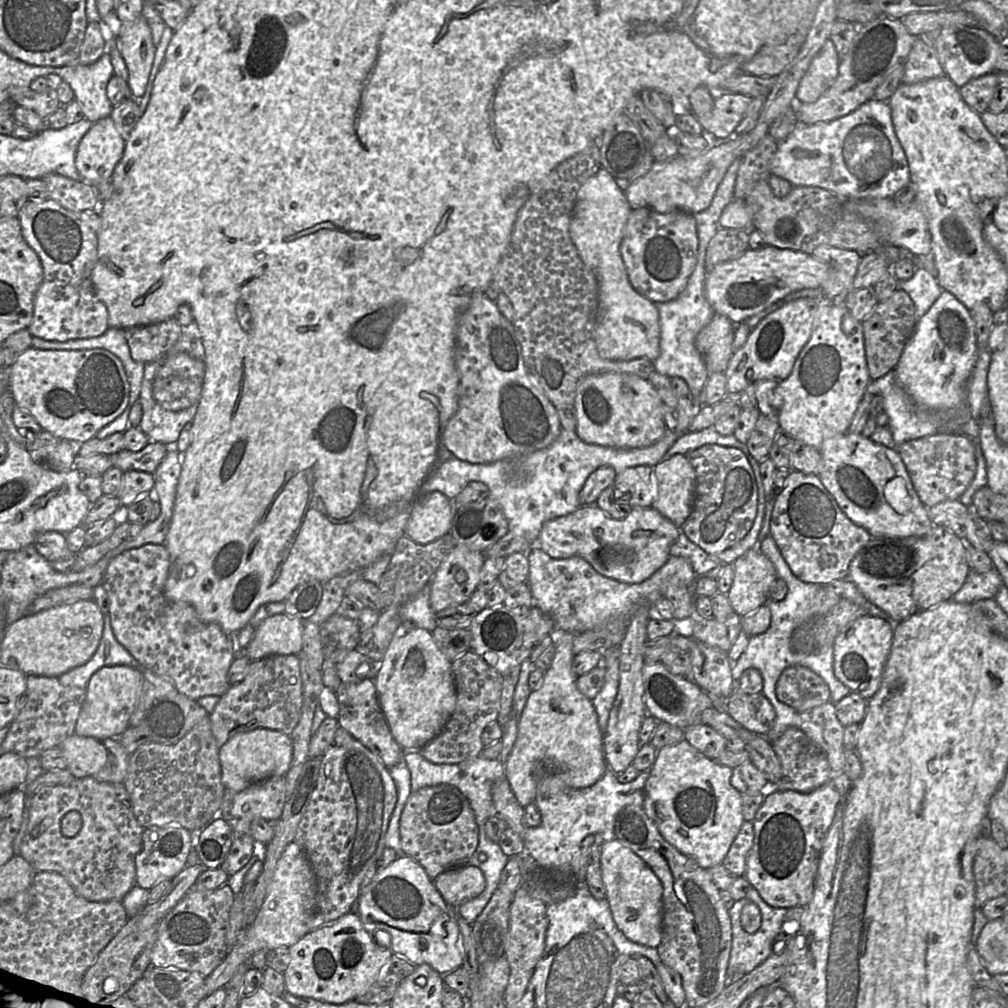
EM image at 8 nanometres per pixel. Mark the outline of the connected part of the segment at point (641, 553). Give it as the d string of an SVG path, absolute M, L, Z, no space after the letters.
M595 504L545 522L537 545L556 559L580 556L601 575L625 584L637 584L658 571L670 556L670 547L681 534L667 517L653 507L633 507L623 519L608 516Z

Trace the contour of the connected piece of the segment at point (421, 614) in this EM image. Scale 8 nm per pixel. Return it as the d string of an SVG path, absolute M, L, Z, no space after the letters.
M430 584L426 585L418 594L404 603L399 611L402 622L410 621L415 627L433 631L437 624L435 613L430 604Z

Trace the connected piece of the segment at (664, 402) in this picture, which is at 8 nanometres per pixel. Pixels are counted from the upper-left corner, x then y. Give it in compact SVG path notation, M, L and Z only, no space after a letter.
M653 371L648 381L658 396L666 430L682 434L688 432L697 414L698 403L690 396L678 396L668 376Z

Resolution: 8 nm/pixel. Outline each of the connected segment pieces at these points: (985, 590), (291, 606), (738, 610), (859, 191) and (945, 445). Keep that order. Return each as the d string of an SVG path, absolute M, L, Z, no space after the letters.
M994 567L986 573L970 571L961 588L950 600L956 603L973 603L977 600L991 599L1002 586L1002 578Z
M311 580L297 586L284 600L284 613L301 620L309 619L316 611L323 593L323 583Z
M754 547L733 562L734 578L727 593L733 611L740 617L764 606L775 580L775 567Z
M870 99L851 113L830 122L815 124L797 123L778 149L770 164L771 175L789 181L793 187L814 186L833 192L845 199L893 198L910 183L906 154L896 136L892 111L887 101Z
M935 433L907 441L897 448L913 487L926 508L959 499L975 476L976 444L962 433Z

